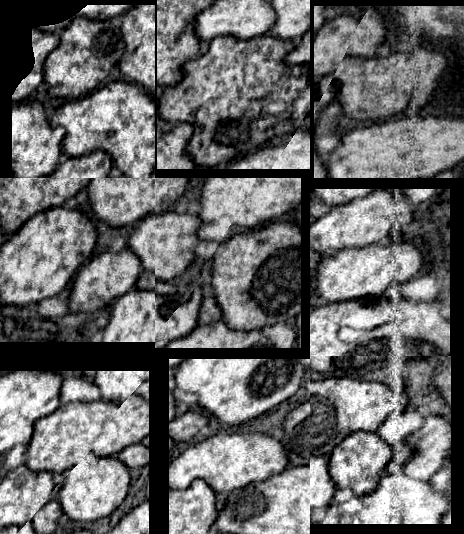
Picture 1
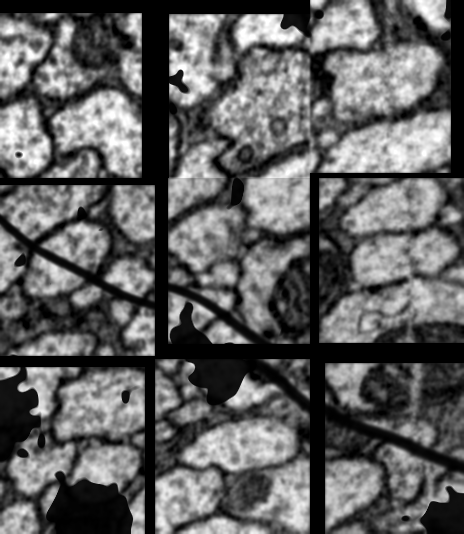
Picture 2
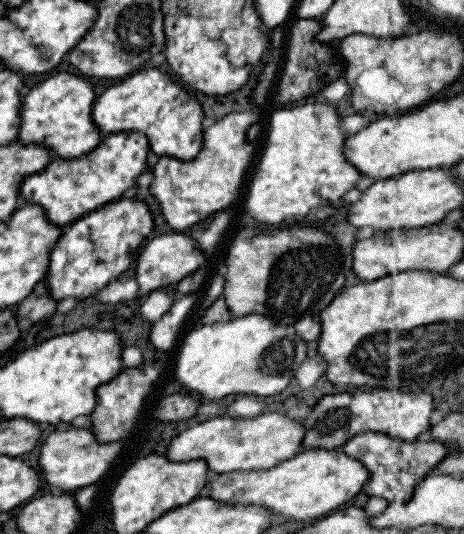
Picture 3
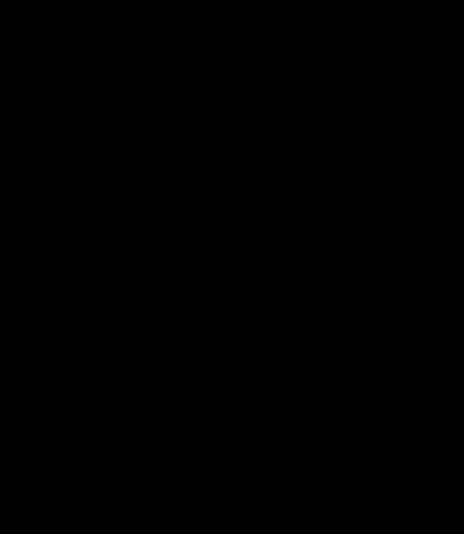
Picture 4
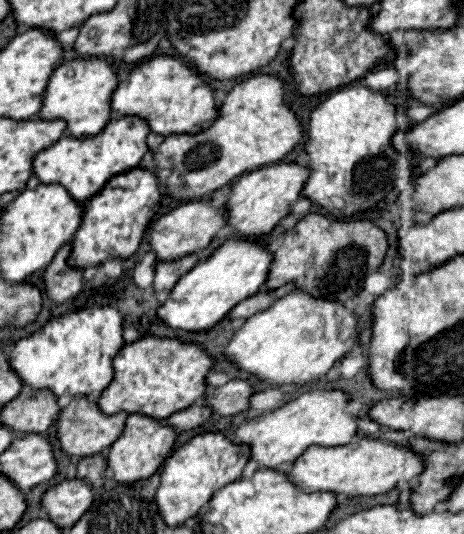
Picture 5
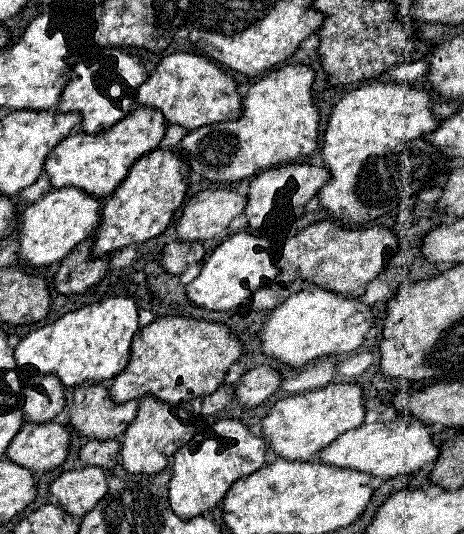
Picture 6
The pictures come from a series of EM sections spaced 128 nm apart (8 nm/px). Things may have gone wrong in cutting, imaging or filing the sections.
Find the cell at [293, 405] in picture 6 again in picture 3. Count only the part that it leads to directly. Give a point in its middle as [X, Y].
[231, 444]

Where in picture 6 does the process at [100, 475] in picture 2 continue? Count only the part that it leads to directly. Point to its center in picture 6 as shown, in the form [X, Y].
[160, 430]

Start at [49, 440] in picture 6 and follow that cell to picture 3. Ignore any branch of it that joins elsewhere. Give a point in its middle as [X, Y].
[14, 482]

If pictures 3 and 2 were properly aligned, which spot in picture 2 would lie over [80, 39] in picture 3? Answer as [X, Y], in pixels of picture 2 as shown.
[51, 54]

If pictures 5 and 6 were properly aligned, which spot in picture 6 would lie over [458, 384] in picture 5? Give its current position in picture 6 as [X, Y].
[454, 378]

